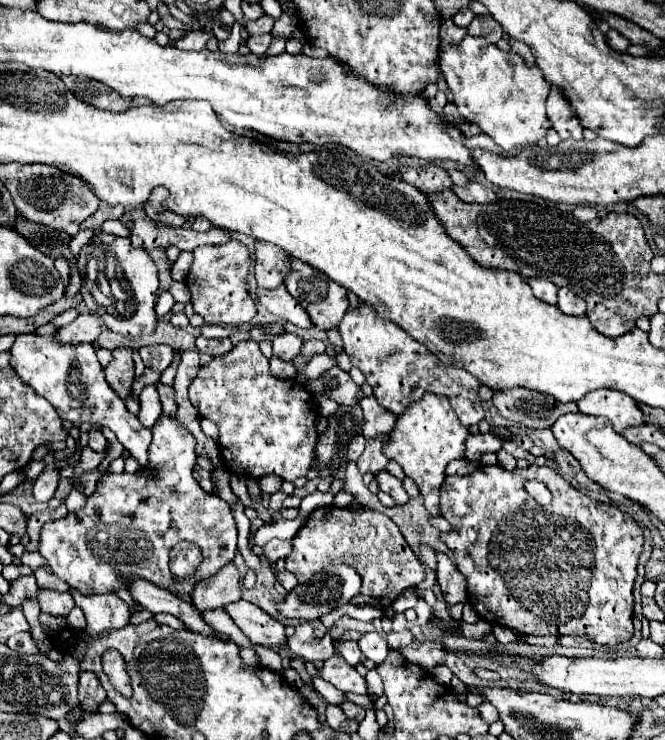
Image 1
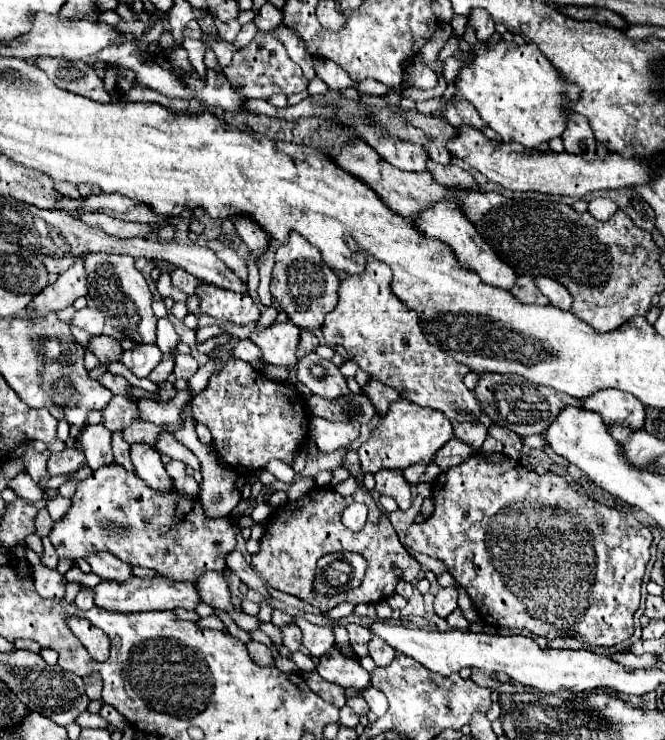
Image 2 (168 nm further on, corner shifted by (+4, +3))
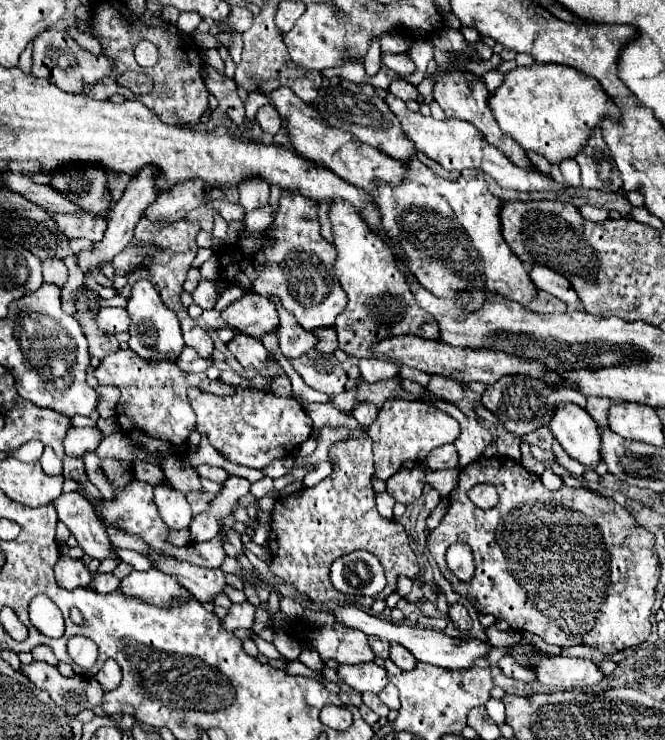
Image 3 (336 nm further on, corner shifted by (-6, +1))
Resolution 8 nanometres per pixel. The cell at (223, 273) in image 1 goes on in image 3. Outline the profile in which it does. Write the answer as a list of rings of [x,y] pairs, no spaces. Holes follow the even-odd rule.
[[[246,293],[222,311],[222,319],[228,327],[238,329],[244,335],[262,339],[264,333],[278,327],[278,313],[274,305],[256,293]]]

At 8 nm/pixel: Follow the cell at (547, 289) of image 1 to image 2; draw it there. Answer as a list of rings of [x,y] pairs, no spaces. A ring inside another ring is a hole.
[[[518,277],[516,285],[510,291],[514,297],[518,297],[522,303],[538,303],[538,305],[550,305],[548,299],[538,291],[532,277]]]

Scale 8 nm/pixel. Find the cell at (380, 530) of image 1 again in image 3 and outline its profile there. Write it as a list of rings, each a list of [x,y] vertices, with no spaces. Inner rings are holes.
[[[360,437],[338,441],[330,449],[330,463],[334,463],[334,471],[324,481],[276,501],[268,535],[272,553],[270,571],[282,581],[292,583],[310,601],[326,603],[332,595],[344,595],[331,583],[329,573],[332,561],[356,549],[368,549],[380,559],[386,571],[388,585],[378,595],[380,599],[386,599],[396,591],[398,577],[404,575],[416,581],[420,567],[404,527],[376,511],[376,491],[372,487],[372,439]]]

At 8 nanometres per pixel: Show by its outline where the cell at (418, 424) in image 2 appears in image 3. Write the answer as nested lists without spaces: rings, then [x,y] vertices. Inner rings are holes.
[[[390,399],[382,405],[378,419],[368,427],[368,435],[374,441],[374,465],[376,477],[386,481],[402,469],[406,461],[422,461],[428,453],[444,443],[454,443],[460,435],[460,425],[448,413],[424,403],[408,399]]]

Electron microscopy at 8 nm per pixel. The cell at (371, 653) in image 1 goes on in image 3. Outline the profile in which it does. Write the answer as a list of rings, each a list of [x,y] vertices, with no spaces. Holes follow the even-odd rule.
[[[396,643],[390,645],[390,661],[396,663],[404,671],[410,671],[416,665],[416,659],[412,659],[412,655],[408,655],[408,651],[404,651],[404,647]]]

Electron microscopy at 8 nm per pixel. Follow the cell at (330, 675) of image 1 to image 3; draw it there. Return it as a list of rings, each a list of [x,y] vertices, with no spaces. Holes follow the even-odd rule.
[[[360,663],[360,665],[340,665],[338,677],[354,687],[358,693],[372,691],[378,693],[386,683],[388,675],[384,667],[378,667],[376,663]]]

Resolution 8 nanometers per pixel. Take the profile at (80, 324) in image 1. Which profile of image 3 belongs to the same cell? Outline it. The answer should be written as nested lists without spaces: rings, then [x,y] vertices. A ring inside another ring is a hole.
[[[108,307],[108,309],[100,309],[96,313],[96,325],[100,327],[100,331],[104,333],[120,333],[128,329],[128,315],[124,307]]]

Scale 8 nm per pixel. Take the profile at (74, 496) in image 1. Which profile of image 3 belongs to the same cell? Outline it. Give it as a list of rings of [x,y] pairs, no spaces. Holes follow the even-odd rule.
[[[62,493],[54,501],[54,507],[58,511],[58,519],[70,529],[86,555],[98,561],[116,557],[116,547],[112,547],[104,525],[94,515],[94,509],[82,493]]]

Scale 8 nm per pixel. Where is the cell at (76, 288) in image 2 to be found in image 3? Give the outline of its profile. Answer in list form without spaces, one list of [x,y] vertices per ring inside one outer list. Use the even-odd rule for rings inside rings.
[[[150,167],[144,169],[140,175],[136,175],[136,177],[130,179],[124,195],[112,205],[112,209],[108,213],[108,229],[104,233],[104,239],[98,241],[98,243],[94,243],[94,247],[90,251],[86,249],[86,251],[80,251],[80,255],[78,255],[78,267],[86,275],[90,275],[92,271],[100,271],[102,265],[110,263],[120,251],[124,251],[124,247],[128,247],[128,243],[134,237],[132,231],[134,231],[138,219],[142,217],[142,211],[156,199],[156,195],[158,195],[158,189],[154,187],[154,171]]]

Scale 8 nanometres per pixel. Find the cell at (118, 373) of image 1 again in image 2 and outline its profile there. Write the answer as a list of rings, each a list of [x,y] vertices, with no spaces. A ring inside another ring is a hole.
[[[94,335],[88,341],[88,351],[92,351],[102,363],[110,363],[110,361],[120,361],[122,357],[122,347],[118,343],[118,339],[108,337],[108,335]]]

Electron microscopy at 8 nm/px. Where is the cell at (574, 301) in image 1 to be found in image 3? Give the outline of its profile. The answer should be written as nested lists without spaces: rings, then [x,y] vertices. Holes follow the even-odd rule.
[[[534,265],[530,269],[530,279],[538,289],[542,289],[542,291],[558,297],[560,301],[564,301],[568,305],[568,309],[576,309],[580,305],[576,291],[568,283],[568,279],[564,279],[560,273],[556,273],[548,267],[542,267],[542,265]]]

